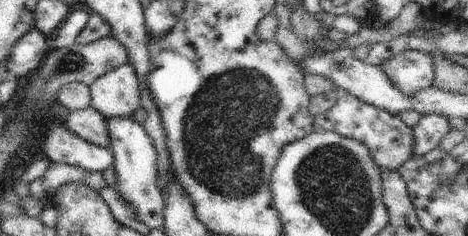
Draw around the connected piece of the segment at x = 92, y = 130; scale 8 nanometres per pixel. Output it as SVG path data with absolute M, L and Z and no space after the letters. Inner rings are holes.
M89 106L79 111L64 112L63 123L71 133L75 133L81 139L109 149L111 137L107 131L107 120L99 111Z

